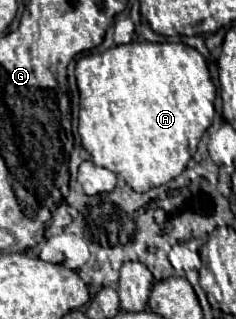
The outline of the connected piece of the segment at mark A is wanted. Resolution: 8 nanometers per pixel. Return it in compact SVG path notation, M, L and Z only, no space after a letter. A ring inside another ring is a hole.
M149 41L115 45L103 53L83 55L75 65L75 75L81 93L79 135L95 165L123 175L127 185L137 193L165 185L181 175L215 115L215 85L211 83L207 62L197 49L185 43Z

